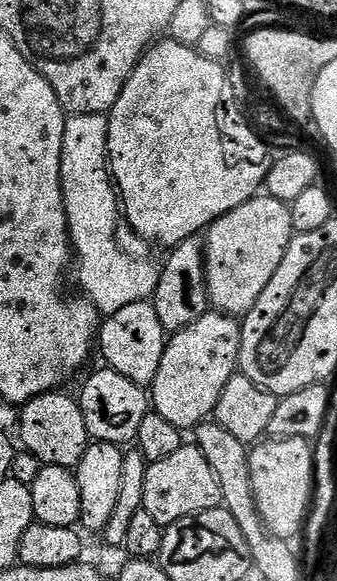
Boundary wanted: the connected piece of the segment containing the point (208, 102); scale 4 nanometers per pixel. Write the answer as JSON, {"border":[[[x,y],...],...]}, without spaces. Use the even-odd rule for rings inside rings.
{"border":[[[170,38],[160,39],[151,45],[139,60],[139,65],[133,70],[129,82],[125,82],[125,90],[121,90],[121,98],[111,107],[107,116],[109,122],[109,142],[107,143],[107,159],[111,166],[111,179],[117,189],[117,195],[121,201],[121,212],[125,217],[125,224],[132,228],[143,240],[151,244],[160,244],[163,250],[176,248],[181,242],[185,242],[191,236],[199,236],[204,230],[211,227],[216,220],[220,220],[229,210],[237,210],[245,202],[254,200],[260,195],[261,190],[253,187],[249,174],[235,175],[230,172],[222,161],[223,153],[219,148],[219,136],[217,133],[217,101],[219,100],[219,88],[229,83],[229,76],[223,73],[224,65],[218,60],[211,60],[203,56],[192,45],[178,44]]]}

